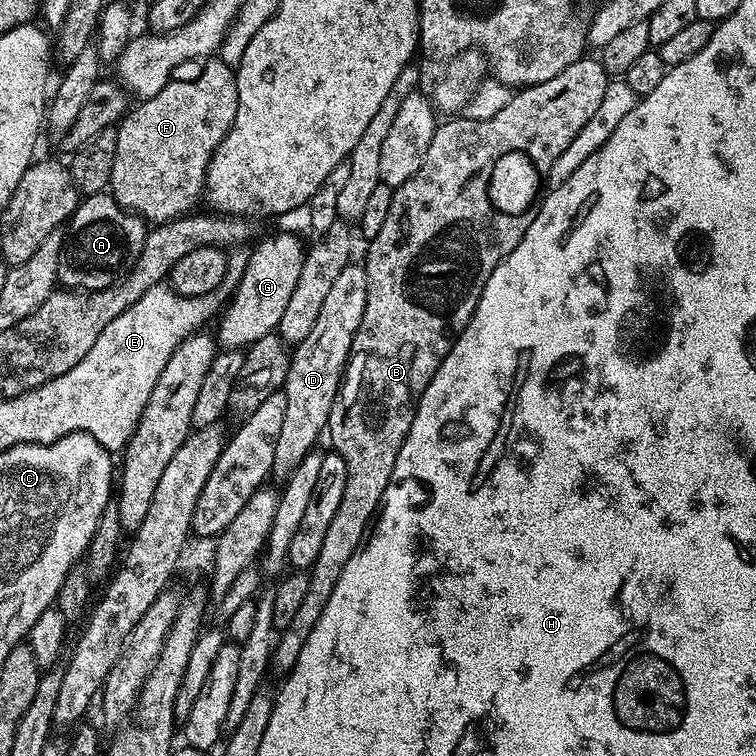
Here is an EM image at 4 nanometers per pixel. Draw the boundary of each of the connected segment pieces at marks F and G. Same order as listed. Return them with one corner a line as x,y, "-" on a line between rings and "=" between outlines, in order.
212,58
203,65
204,68
197,74
193,80
179,80
173,78
164,85
162,90
158,90
158,94
148,99
141,99
132,111
129,111
122,120
120,120
116,128
116,149
114,150
114,170
112,171
112,183
110,185
110,194
120,203
120,207
128,209
129,212
143,218
145,221
151,222
153,225
159,226
170,220
178,220
181,217
189,215
193,211
192,208
203,197
206,192
206,181
208,178
208,163
212,160
212,156
216,153
216,148
224,141
228,131
232,128
234,118
238,114
238,86
236,85
236,74
233,65
224,64
218,58
=
284,232
281,236
262,241
249,254
244,274
242,272
238,278
236,298
220,324
218,340
225,349
238,350
250,346
258,338
279,329
290,294
294,294
294,286
298,286
305,251
305,245
300,245
290,233

